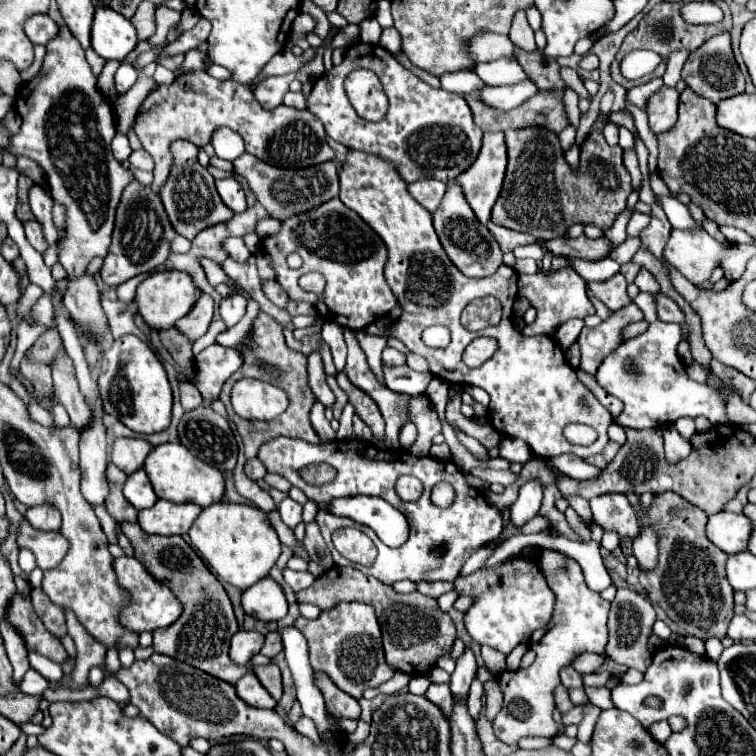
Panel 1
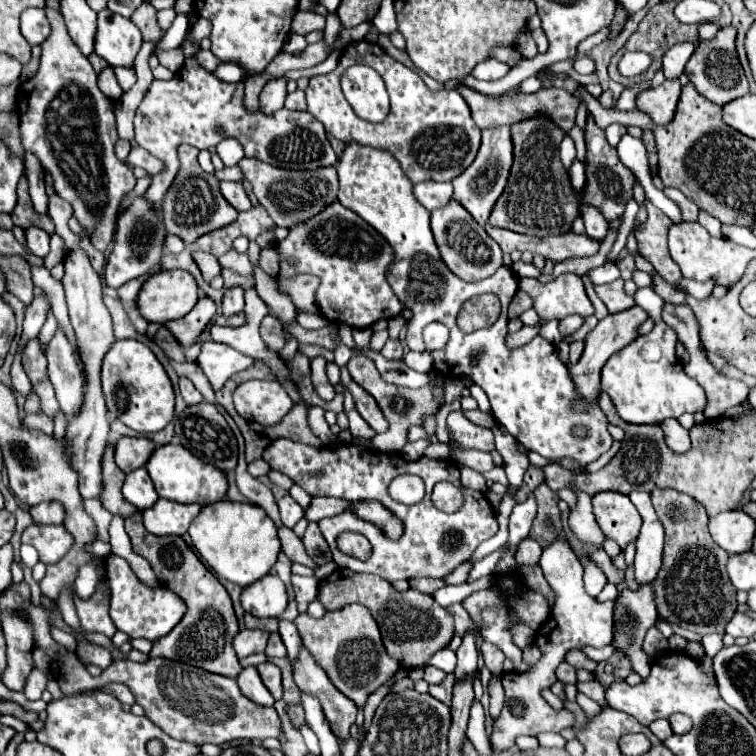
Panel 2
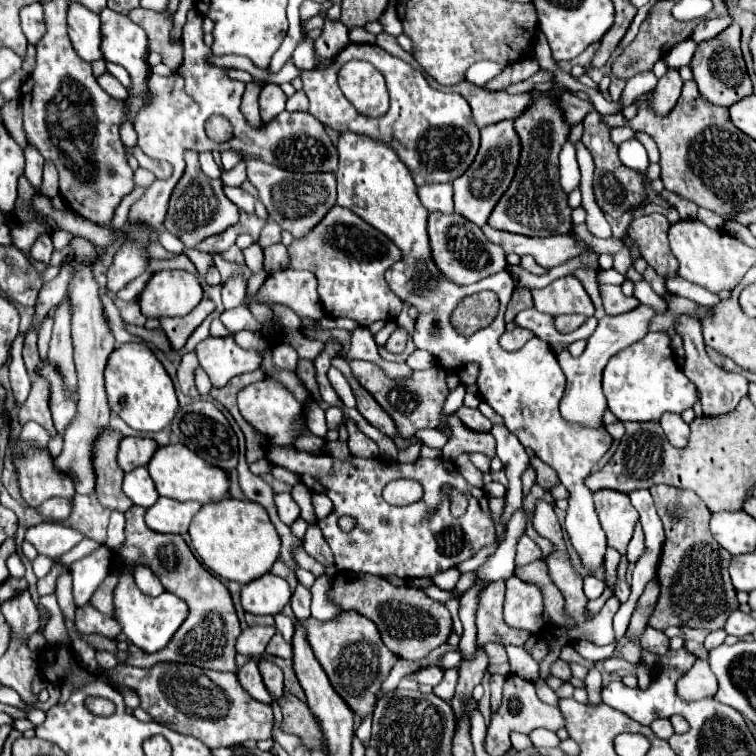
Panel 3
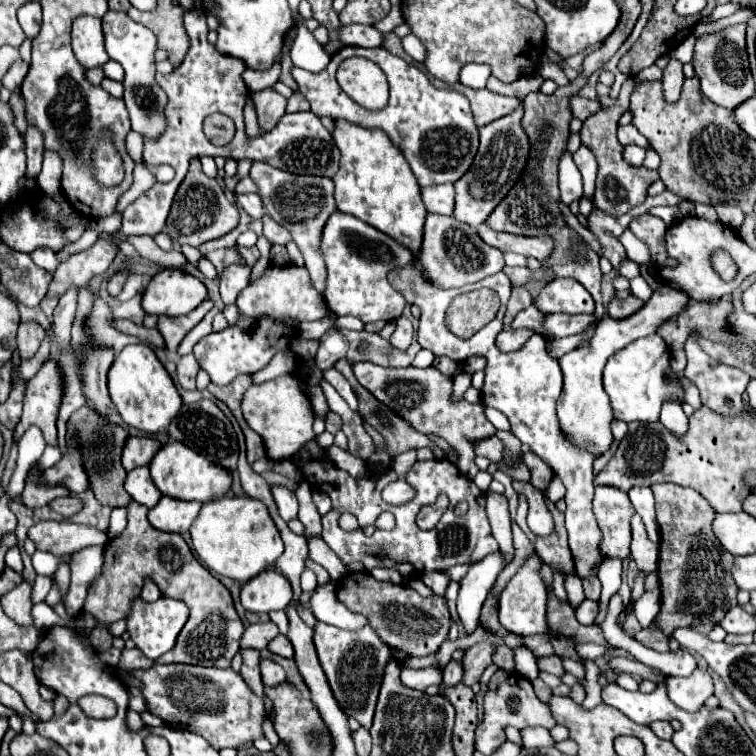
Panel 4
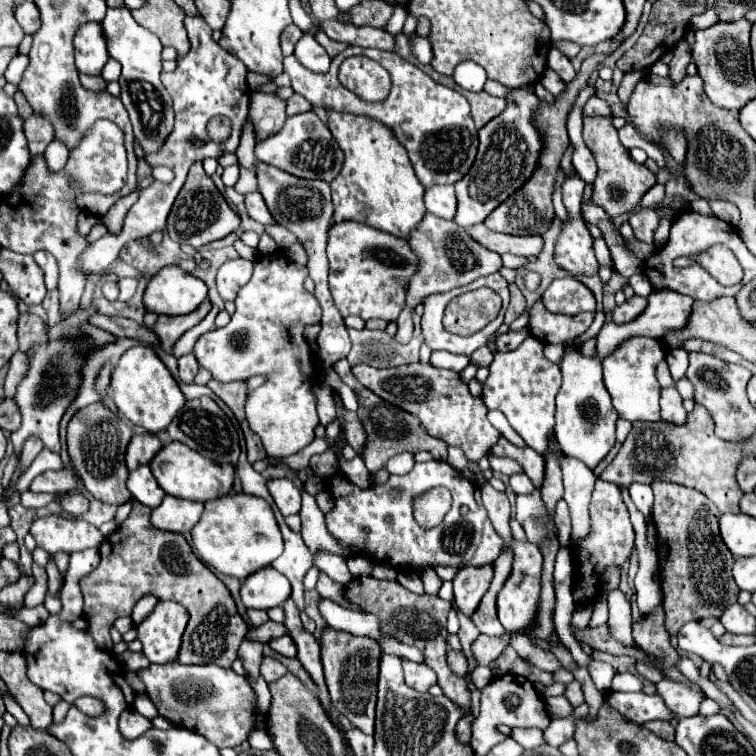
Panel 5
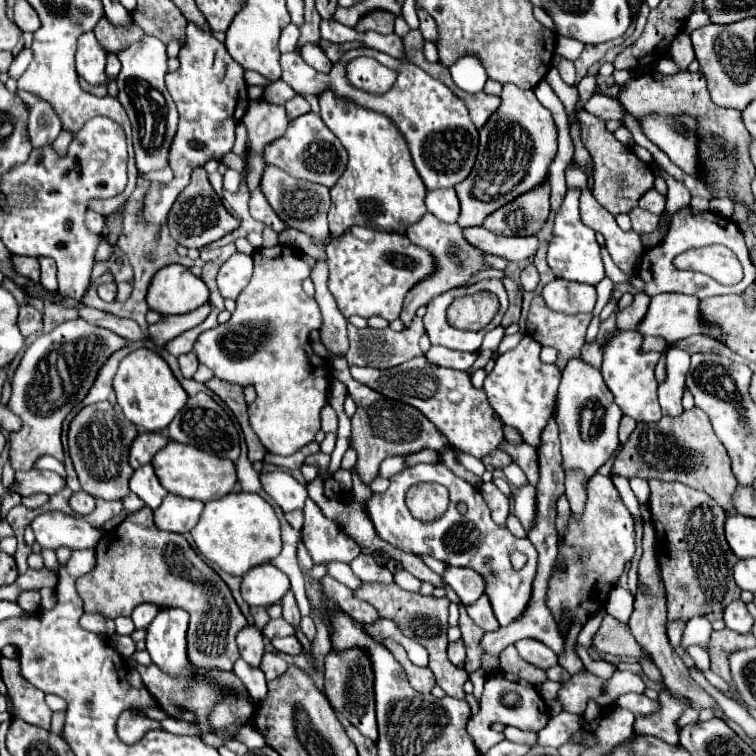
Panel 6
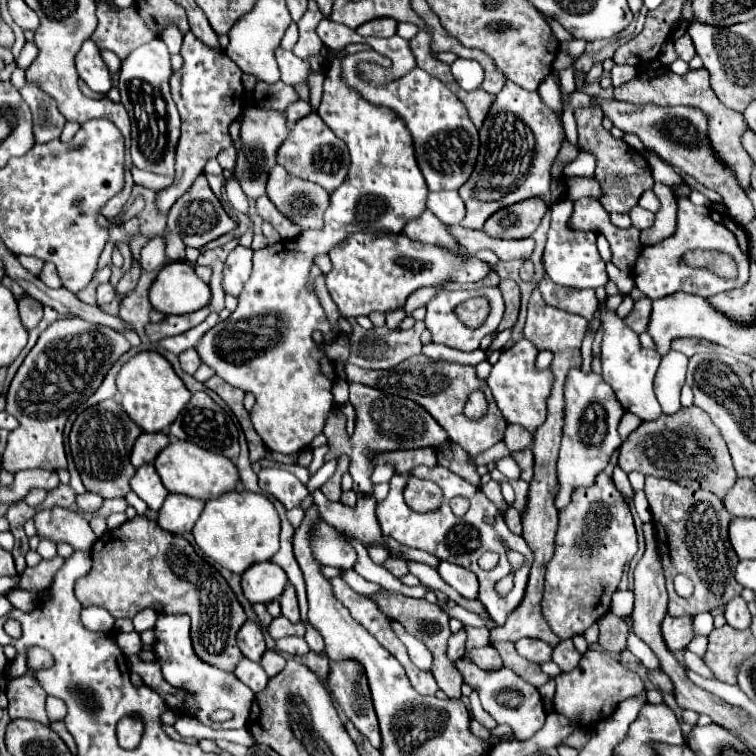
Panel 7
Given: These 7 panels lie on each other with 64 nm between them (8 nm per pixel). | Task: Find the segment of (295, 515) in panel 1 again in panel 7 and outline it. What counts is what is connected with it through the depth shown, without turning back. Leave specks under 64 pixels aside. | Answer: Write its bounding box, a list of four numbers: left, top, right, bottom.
[258,468,308,510]

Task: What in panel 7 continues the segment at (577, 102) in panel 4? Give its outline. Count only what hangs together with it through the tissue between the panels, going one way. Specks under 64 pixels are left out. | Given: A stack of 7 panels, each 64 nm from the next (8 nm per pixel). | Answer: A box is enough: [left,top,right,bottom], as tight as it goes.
[594,96,755,226]

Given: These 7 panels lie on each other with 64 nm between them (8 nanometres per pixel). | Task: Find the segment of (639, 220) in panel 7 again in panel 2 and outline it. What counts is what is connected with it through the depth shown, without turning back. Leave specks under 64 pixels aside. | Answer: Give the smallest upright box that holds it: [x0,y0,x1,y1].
[636,200,684,292]

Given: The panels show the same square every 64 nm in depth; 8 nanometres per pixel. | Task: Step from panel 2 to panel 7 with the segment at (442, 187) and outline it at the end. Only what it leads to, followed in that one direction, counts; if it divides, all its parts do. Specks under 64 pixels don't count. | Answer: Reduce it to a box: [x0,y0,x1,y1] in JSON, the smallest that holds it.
[426,190,466,226]

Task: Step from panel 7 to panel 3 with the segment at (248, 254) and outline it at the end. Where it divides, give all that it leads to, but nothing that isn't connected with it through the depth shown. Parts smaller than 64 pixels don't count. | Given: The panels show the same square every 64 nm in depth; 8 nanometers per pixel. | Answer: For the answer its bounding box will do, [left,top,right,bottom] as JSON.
[222,276,246,310]

